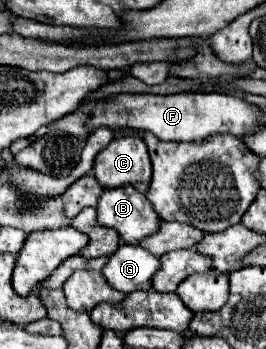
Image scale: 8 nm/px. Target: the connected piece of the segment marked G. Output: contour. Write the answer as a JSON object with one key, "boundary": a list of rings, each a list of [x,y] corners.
{"boundary":[[[121,244],[103,266],[101,274],[107,284],[123,294],[135,290],[149,290],[151,276],[159,270],[161,262],[157,256],[145,252],[137,244]]]}

